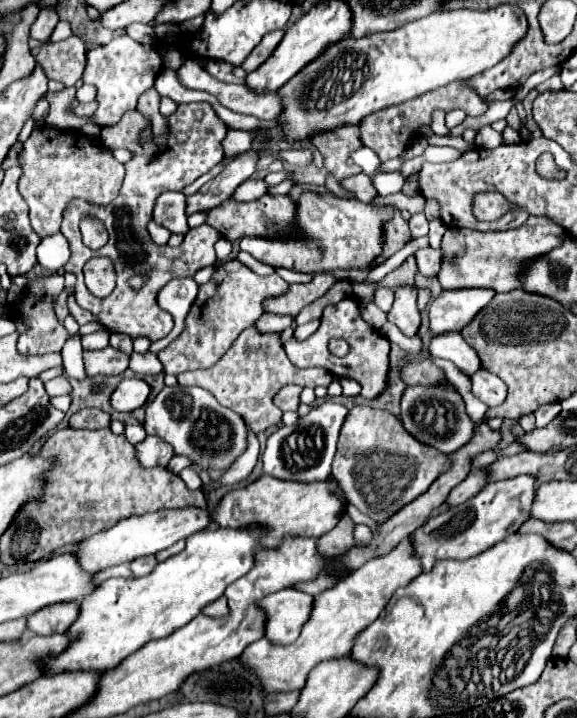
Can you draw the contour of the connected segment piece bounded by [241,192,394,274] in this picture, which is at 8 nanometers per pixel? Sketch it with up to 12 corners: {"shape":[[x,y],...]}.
{"shape":[[297,200],[301,240],[241,240],[293,272],[367,270],[394,206]]}

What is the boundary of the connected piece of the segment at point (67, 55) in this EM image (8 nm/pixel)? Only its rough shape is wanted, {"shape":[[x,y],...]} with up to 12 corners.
{"shape":[[75,36],[31,54],[49,80],[73,86],[85,68]]}

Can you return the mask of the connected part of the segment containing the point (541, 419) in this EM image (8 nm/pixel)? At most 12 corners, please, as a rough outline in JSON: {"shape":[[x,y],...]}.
{"shape":[[559,402],[535,412],[537,428],[543,428],[561,412]]}

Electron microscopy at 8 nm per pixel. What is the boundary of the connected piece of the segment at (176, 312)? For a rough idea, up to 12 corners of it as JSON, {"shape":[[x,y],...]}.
{"shape":[[193,278],[171,280],[157,302],[175,325],[165,338],[151,343],[158,354],[183,331],[183,320],[197,296]]}

